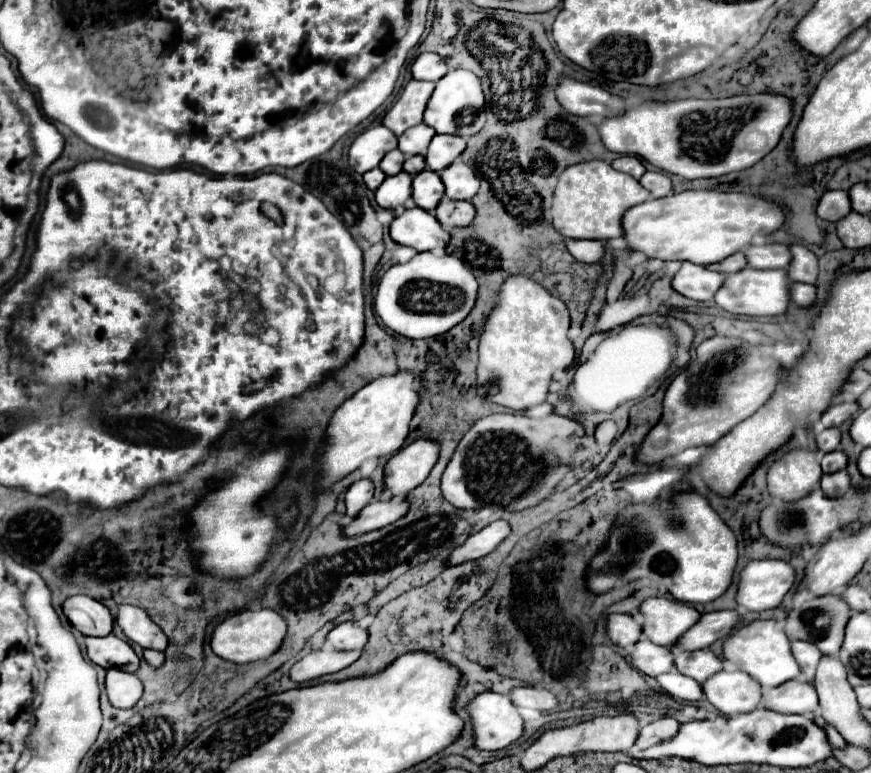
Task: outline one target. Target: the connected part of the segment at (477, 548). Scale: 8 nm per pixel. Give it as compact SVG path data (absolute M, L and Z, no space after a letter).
M497 520L489 526L485 526L481 532L471 534L463 542L463 546L457 546L451 552L451 556L447 558L445 566L459 566L459 564L483 558L485 554L493 552L505 540L505 534L509 534L509 524L503 520Z

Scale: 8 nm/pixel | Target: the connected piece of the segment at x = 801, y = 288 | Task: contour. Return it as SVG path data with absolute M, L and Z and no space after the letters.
M793 284L791 298L799 308L811 308L817 302L817 288L811 284Z

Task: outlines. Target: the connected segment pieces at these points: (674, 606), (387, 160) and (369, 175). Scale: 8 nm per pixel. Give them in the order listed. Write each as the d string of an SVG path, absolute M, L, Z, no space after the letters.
M669 598L643 600L639 614L643 616L643 636L653 644L667 648L699 618L695 608Z
M391 150L383 156L383 160L379 162L379 168L387 174L387 176L395 176L397 172L401 172L403 168L403 162L405 162L405 154L401 150Z
M373 168L373 170L369 170L369 172L363 174L363 180L365 180L365 184L367 184L369 190L377 190L381 186L381 182L385 180L385 174L379 168Z

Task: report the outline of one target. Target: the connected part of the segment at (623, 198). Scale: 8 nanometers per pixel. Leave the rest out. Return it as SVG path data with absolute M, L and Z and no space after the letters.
M589 160L579 162L565 168L559 176L559 182L553 192L551 216L553 226L561 236L567 238L591 238L591 240L605 240L621 236L621 214L645 200L651 194L629 174L613 170L603 160Z

